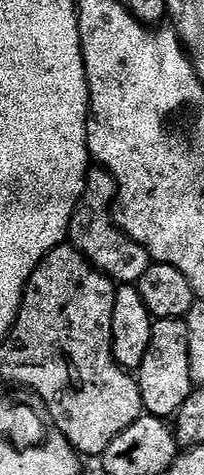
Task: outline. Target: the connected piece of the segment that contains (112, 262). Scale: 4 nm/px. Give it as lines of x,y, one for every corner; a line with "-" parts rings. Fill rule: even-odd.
97,166
91,167
86,173
84,194
72,214
68,240
74,249
84,254
94,267
99,268
111,280
118,284
137,285
138,280
144,278
144,270
150,268
152,261
148,250
125,236
115,224
112,209
117,199
118,187
109,171

